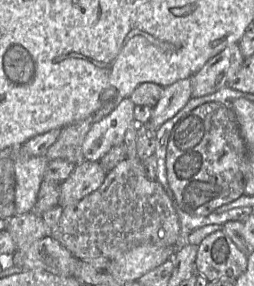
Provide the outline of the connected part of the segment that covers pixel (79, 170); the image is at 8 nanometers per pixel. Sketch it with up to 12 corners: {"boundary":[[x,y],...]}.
{"boundary":[[85,160],[60,185],[58,205],[76,204],[96,191],[107,172]]}

